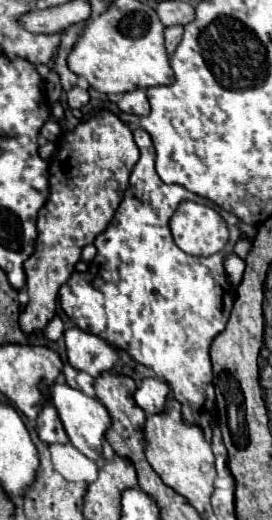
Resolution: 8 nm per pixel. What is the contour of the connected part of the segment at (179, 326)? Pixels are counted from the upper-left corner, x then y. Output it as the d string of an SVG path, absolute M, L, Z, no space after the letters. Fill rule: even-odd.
M137 129L135 133L135 143L141 151L141 157L131 173L127 193L107 229L95 237L95 247L97 255L91 261L89 269L85 273L73 273L67 283L59 289L59 303L67 317L75 321L75 325L83 331L89 331L103 341L107 341L113 347L119 347L121 351L127 351L137 363L143 363L145 367L151 367L157 377L165 379L169 387L173 389L175 399L181 403L181 415L187 425L199 426L205 438L211 442L212 420L215 412L215 388L213 384L213 369L211 369L211 359L209 359L209 347L211 341L225 329L229 321L229 313L233 307L233 289L227 279L227 273L223 269L223 257L233 251L235 243L241 239L241 229L239 229L239 219L221 209L219 205L211 203L205 197L199 197L191 191L187 191L183 185L167 185L159 181L159 175L155 173L155 149L151 145L151 137L147 131ZM185 199L203 203L213 207L221 217L231 217L231 243L229 249L225 247L223 251L209 255L209 257L193 257L183 253L179 247L175 247L175 241L171 237L171 231L167 229L165 217L171 217L177 205Z

